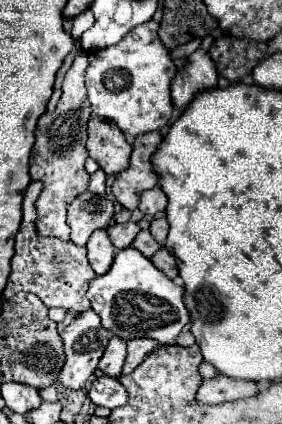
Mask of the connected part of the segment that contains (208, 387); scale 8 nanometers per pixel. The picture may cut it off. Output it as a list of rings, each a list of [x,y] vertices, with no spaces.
[[[216,374],[210,380],[202,380],[202,386],[198,388],[198,402],[220,404],[220,402],[238,400],[238,398],[248,398],[254,394],[258,394],[256,382],[236,380],[236,378],[224,376],[224,374]]]

